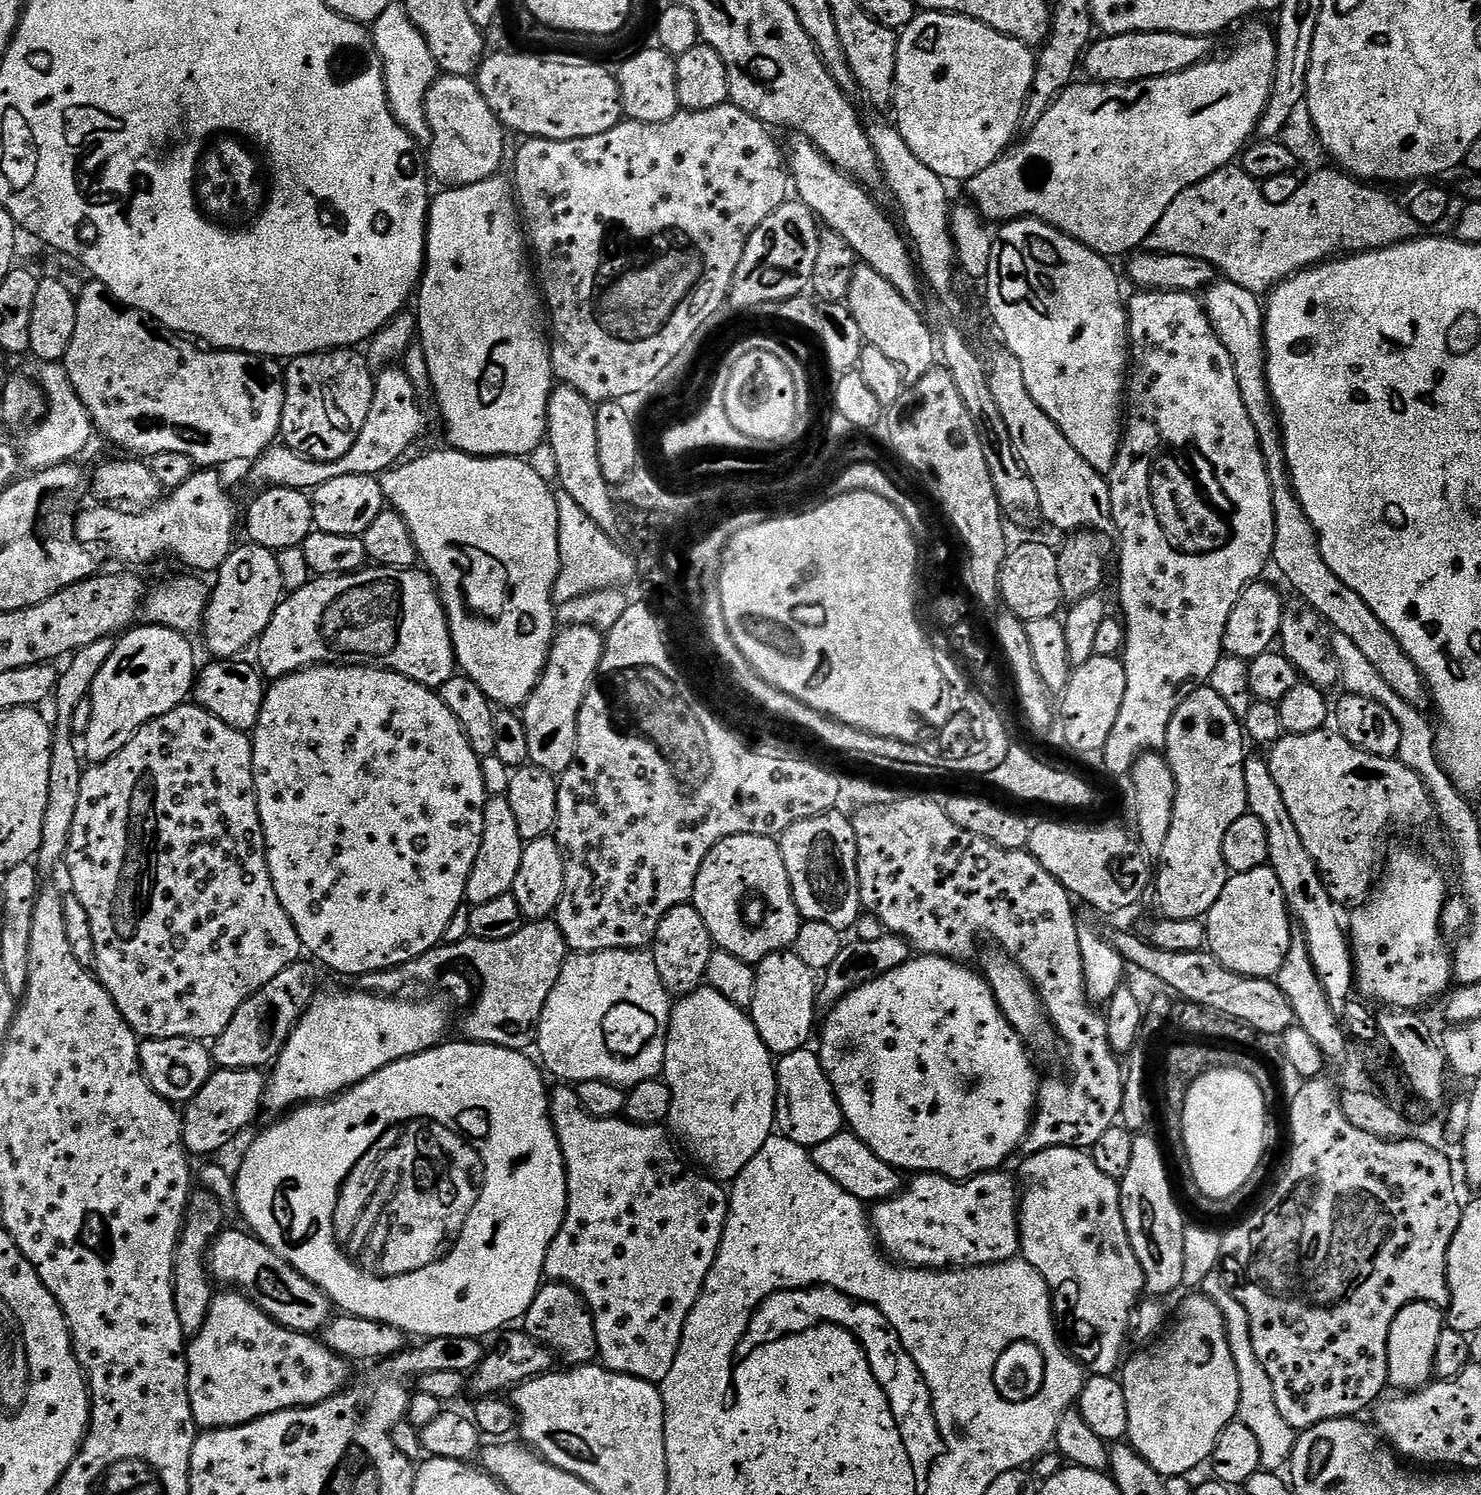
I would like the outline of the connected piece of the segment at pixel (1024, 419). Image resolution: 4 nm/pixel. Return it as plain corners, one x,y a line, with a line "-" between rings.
1007,350
992,352
984,360
984,370
988,375
990,394
994,394
994,402
998,402
998,411
1002,413
1002,422
1006,422
1006,430
1010,430
1010,442
1016,457
1030,482
1034,482
1034,490
1038,490
1039,515
1044,515
1045,522
1053,524
1060,534
1081,530
1107,533
1107,528
1109,531
1113,523
1106,476
1078,454
1059,426
1034,402
1026,388
1018,358

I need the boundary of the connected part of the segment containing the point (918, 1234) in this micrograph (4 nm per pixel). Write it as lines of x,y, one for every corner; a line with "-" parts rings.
1004,1170
983,1172
963,1182
937,1176
935,1172
913,1175
903,1190
871,1209
870,1223
881,1249
901,1265
937,1270
980,1268
983,1264
1013,1259
1020,1251
1018,1184
1006,1173

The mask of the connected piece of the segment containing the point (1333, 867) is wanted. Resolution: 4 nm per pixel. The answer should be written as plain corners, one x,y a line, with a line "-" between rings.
1321,730
1310,734
1298,734
1297,736
1291,734
1281,735
1277,744
1271,745
1269,752
1272,753
1267,753
1266,759
1270,774
1274,774
1274,782
1278,782
1278,790
1282,790
1282,802
1286,802
1286,810
1290,810
1290,818
1294,818
1294,827
1298,829
1298,834
1302,837
1302,846
1306,846
1310,858
1314,858
1314,866
1318,866
1318,874
1324,885
1327,886
1330,898
1337,906
1344,906
1344,904
1355,906
1368,899
1374,885
1377,883
1378,869
1382,864
1380,851
1384,848
1384,835
1391,828
1397,828
1398,831
1404,832
1407,828
1426,827
1431,820
1434,820
1434,809
1432,799
1422,782
1422,778
1418,778
1418,774
1414,774
1414,770
1407,768
1399,758
1382,758
1374,754
1366,754
1352,745
1346,737
1340,735
1339,731
1328,731

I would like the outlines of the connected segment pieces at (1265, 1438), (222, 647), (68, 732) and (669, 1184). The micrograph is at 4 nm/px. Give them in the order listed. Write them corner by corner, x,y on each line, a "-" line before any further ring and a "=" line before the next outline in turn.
1213,1274
1205,1278
1202,1285
1203,1295
1209,1296
1222,1310
1228,1341
1230,1342
1230,1354
1234,1354
1234,1366
1238,1366
1238,1410
1236,1415
1239,1423
1250,1426
1254,1438
1258,1438
1260,1447
1260,1467
1266,1472
1279,1473
1280,1467
1287,1465
1292,1458
1292,1451
1296,1445
1297,1429
1292,1428
1278,1414
1278,1402
1274,1402
1274,1386
1270,1386
1270,1374
1262,1370
1262,1362
1258,1362
1258,1354
1254,1354
1254,1342
1250,1338
1250,1326
1248,1315
1242,1306
1232,1296
1232,1291
1224,1283
1219,1275
=
251,542
233,547
220,571
215,573
216,585
210,588
206,600
202,633
211,654
217,660
239,657
248,647
259,641
260,635
270,626
276,607
285,595
282,573
276,561
277,553
=
103,636
98,642
90,642
90,646
77,648
71,653
68,665
56,677
56,724
52,728
52,753
50,754
50,786
46,798
46,812
42,818
42,838
38,853
38,868
41,873
48,872
51,868
61,867
64,853
68,851
70,826
74,826
74,813
78,810
78,793
82,791
82,756
78,751
77,741
72,733
72,718
74,710
83,700
89,699
94,678
106,666
106,658
116,648
116,640
112,636
=
553,1087
550,1092
550,1111
552,1125
564,1155
564,1165
568,1171
568,1212
564,1216
564,1221
554,1242
548,1247
544,1275
549,1281
568,1284
588,1303
588,1308
592,1311
598,1360
603,1367
618,1374
642,1378
646,1382
659,1385
666,1378
666,1374
670,1374
670,1366
674,1366
674,1358
678,1354
678,1346
682,1338
682,1330
686,1326
686,1318
690,1314
694,1302
698,1302
706,1278
716,1261
724,1227
728,1221
729,1193
725,1189
723,1192
720,1189
723,1187
707,1175
701,1174
699,1171
696,1171
697,1173
688,1172
687,1166
680,1161
681,1153
679,1151
676,1153
672,1149
673,1141
663,1127
654,1124
632,1124
623,1118
592,1116
578,1102
575,1087
556,1087
560,1088

